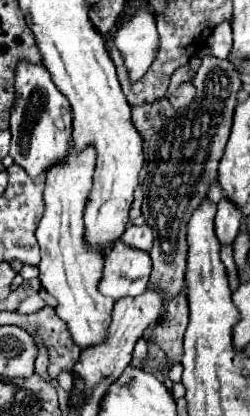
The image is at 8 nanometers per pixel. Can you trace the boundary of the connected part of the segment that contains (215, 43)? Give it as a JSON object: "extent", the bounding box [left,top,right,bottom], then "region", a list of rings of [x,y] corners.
{"extent":[207,21,233,59],"region":[[[225,21],[221,25],[217,25],[211,33],[211,37],[207,39],[207,45],[211,47],[211,55],[225,59],[229,55],[229,49],[233,45],[233,35],[231,25]]]}

